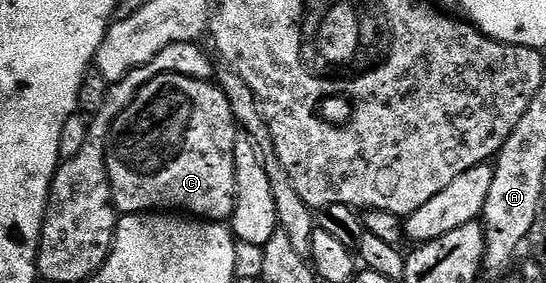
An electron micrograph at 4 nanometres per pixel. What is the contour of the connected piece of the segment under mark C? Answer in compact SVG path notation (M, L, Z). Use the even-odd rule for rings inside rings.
M178 74L155 76L119 112L105 145L107 176L118 215L184 212L207 222L228 223L235 208L235 140L239 127L220 86Z

